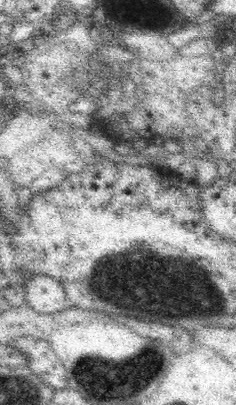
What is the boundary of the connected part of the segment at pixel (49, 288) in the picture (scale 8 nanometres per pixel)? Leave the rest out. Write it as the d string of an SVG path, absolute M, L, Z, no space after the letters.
M38 274L26 285L24 303L43 314L56 313L70 305L64 286L48 275Z

